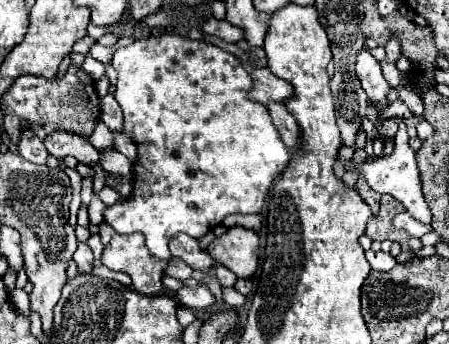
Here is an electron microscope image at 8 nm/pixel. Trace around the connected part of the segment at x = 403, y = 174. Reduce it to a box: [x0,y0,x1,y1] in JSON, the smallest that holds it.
[357,117,431,225]

